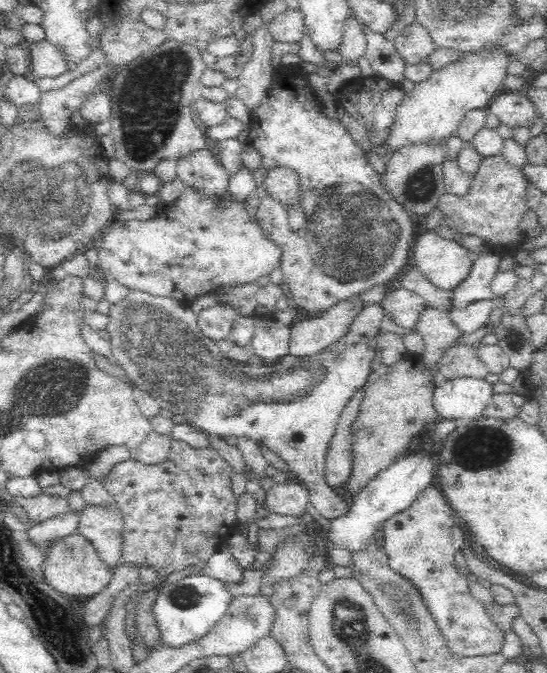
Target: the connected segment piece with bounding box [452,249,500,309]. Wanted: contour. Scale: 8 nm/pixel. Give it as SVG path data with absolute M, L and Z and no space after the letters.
M487 249L474 256L470 276L452 292L452 309L466 308L478 300L498 299L491 289L491 282L498 274L500 251Z

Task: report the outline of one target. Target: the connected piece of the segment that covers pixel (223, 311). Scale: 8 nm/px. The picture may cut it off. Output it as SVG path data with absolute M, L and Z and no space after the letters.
M216 304L197 314L197 323L202 334L217 343L224 340L233 328L233 322L240 314L228 304Z

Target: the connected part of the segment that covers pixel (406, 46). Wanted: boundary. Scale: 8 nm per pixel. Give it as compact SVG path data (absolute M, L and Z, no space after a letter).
M416 21L406 26L393 42L406 64L422 63L437 48L427 27Z

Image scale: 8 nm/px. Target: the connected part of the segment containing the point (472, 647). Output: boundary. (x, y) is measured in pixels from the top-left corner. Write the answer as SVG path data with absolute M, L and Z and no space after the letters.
M434 483L428 484L409 508L383 523L384 549L391 569L416 583L443 634L449 638L452 651L462 656L501 654L504 634L490 622L484 605L470 593L468 579L458 575L454 565L457 549L452 544L452 528L456 517Z

